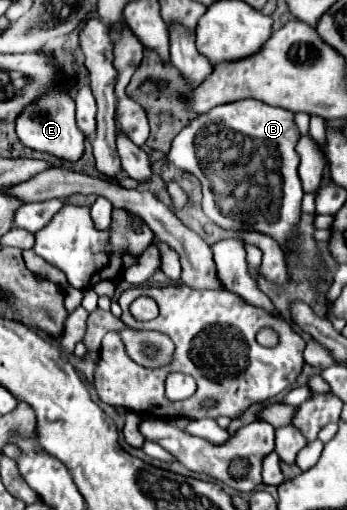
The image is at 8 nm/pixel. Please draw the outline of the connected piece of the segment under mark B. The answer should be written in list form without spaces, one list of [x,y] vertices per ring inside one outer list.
[[[241,99],[213,107],[195,117],[173,141],[165,161],[177,169],[195,175],[203,185],[203,213],[225,231],[259,231],[273,237],[281,247],[297,239],[301,223],[303,189],[297,173],[299,155],[295,145],[301,133],[295,125],[295,113],[283,107],[273,107],[257,99]]]

